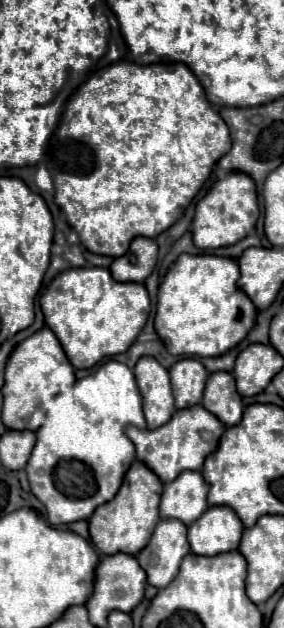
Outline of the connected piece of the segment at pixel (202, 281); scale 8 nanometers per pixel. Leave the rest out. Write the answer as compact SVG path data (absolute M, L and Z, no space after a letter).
M181 254L165 274L155 312L155 330L173 356L221 356L237 346L255 324L257 308L239 290L239 266L233 258Z

